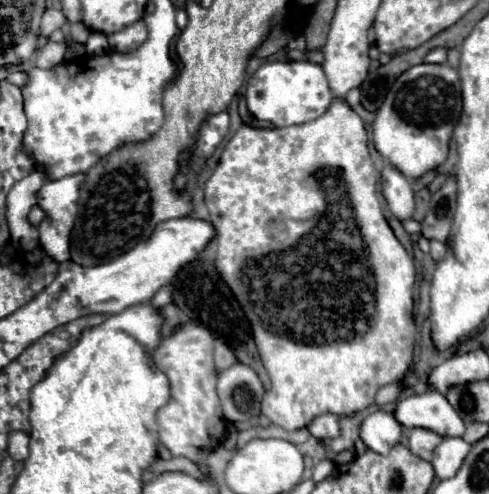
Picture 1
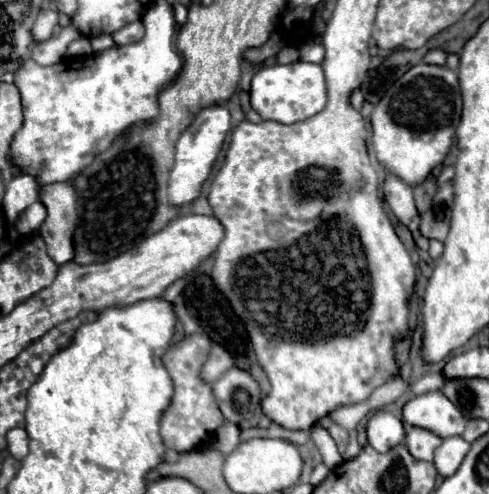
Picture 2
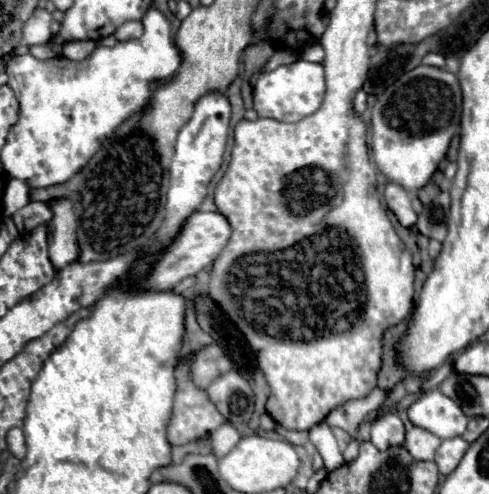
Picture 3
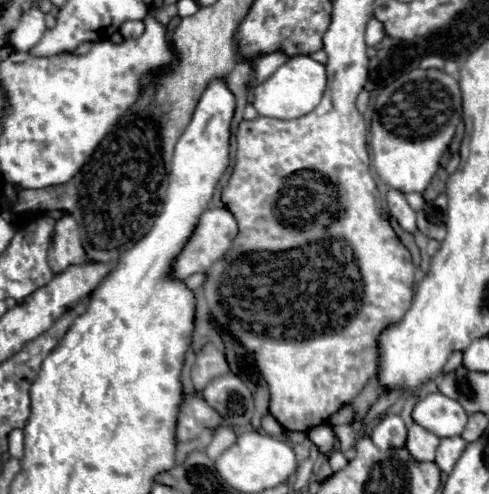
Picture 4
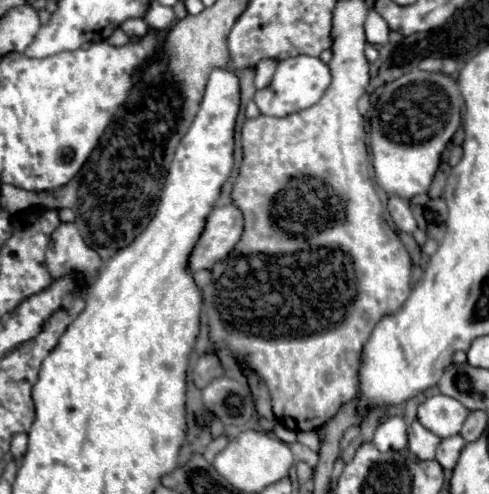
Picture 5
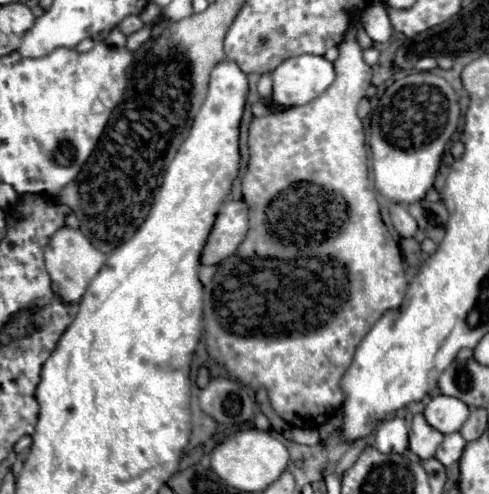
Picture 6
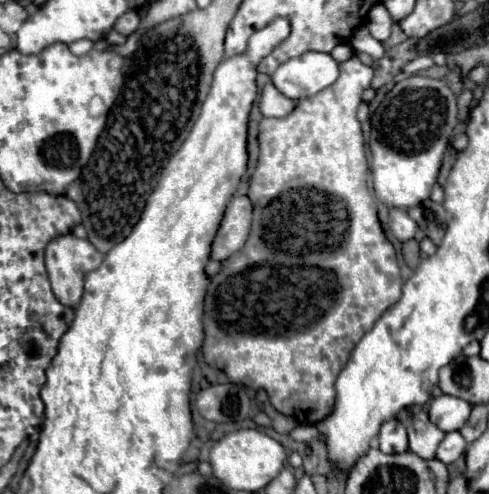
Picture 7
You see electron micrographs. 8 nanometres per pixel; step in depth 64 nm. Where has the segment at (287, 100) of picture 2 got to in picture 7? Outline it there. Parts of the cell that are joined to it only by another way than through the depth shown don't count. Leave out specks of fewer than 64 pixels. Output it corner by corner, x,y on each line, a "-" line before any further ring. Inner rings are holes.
306,52
300,58
292,58
292,60
284,62
284,64
280,64
280,68
272,76
272,82
274,82
274,86
286,98
300,100
304,96
314,96
320,90
328,88
330,84
336,82
336,78
338,78
338,62
332,60
330,54
324,54
324,52

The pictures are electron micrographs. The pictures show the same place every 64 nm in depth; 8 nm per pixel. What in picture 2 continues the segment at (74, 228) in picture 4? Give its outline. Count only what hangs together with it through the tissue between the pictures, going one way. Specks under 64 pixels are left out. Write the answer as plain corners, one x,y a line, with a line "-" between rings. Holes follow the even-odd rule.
74,180
54,182
54,184
42,186
40,188
40,202
46,206
48,216
46,216
44,224
40,226
38,234
46,242
48,256
58,266
62,266
62,264
70,262
72,256
74,256
74,252
72,252
72,234
74,234
74,228
76,228
76,188
74,188

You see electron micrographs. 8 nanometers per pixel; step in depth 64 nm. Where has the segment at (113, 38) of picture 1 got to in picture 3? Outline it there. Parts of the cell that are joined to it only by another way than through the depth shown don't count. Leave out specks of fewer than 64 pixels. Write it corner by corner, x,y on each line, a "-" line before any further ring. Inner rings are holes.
128,22
128,24
122,24
116,32
114,32
114,36
116,36
116,40
120,40
120,42
124,42
124,40
136,40
136,38
140,38
142,36
142,22

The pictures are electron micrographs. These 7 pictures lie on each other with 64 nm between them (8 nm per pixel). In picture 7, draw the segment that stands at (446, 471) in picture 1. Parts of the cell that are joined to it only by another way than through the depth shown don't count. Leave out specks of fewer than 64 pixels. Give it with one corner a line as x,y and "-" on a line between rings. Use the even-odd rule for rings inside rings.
448,432
446,438
440,442
440,448
436,452
436,458
442,460
444,464
456,462
466,450
466,440
462,438
460,432

